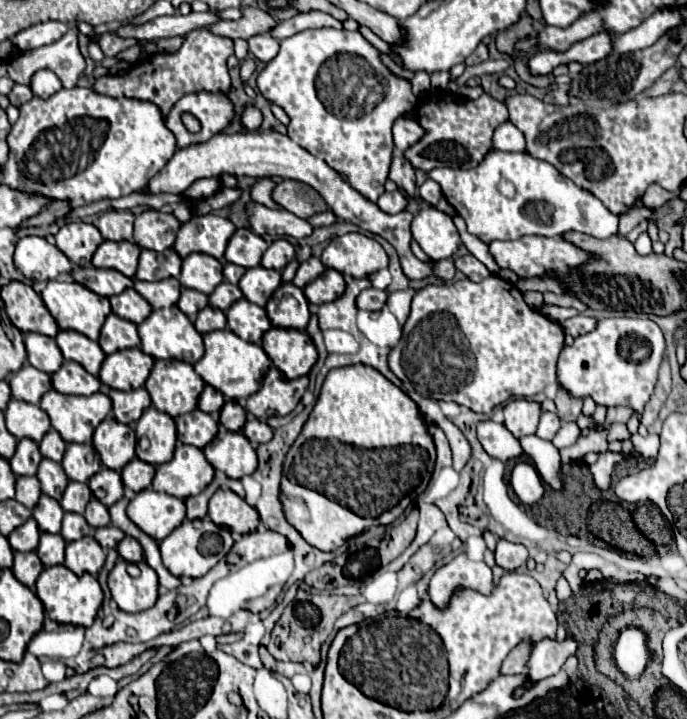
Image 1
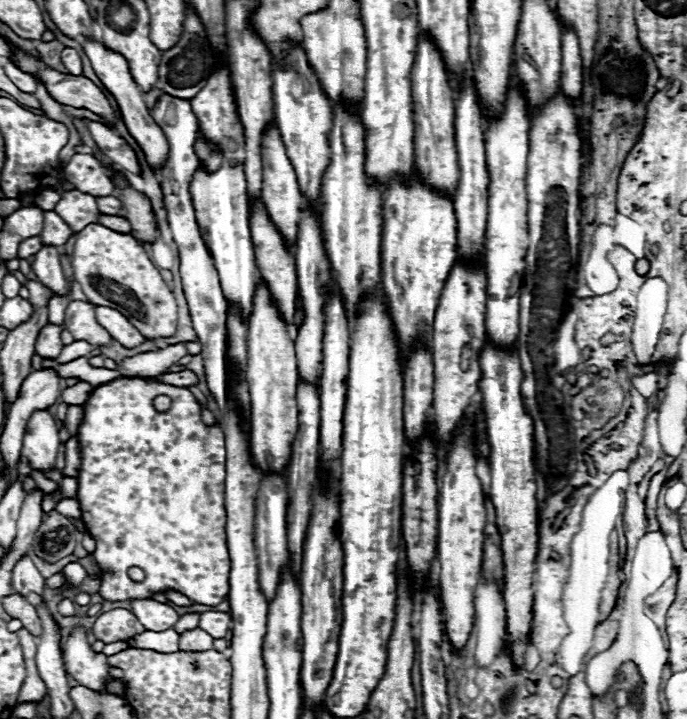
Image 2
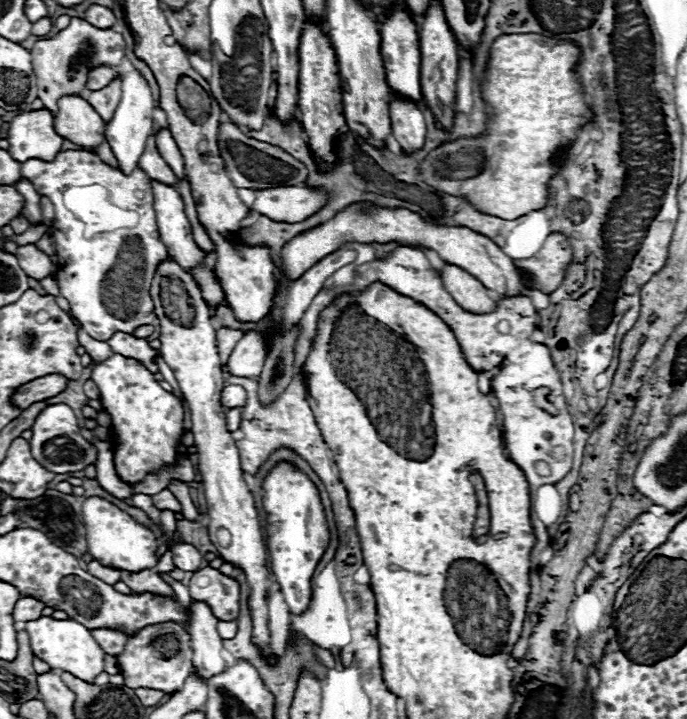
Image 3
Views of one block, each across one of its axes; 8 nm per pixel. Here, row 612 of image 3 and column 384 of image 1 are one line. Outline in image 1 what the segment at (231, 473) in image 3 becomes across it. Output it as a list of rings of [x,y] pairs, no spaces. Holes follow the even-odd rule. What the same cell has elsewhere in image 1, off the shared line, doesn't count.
[[[350,232],[330,240],[322,252],[322,264],[344,276],[366,278],[380,268],[388,268],[388,258],[374,238]]]

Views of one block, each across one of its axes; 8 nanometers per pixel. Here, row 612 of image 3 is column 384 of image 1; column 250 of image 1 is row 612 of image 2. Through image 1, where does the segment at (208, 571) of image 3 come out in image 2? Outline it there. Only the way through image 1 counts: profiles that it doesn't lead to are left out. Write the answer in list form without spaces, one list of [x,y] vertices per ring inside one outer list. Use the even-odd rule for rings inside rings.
[[[152,598],[132,600],[132,612],[134,616],[138,616],[138,620],[146,630],[154,630],[154,632],[168,630],[178,620],[178,614],[174,608],[170,608],[168,604],[156,602]]]

